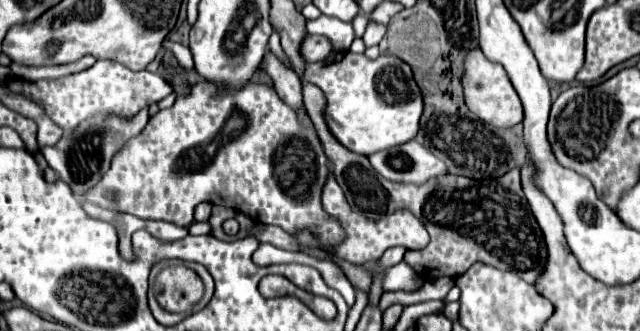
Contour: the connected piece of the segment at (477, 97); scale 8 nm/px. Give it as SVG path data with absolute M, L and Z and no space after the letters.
M472 49L472 53L468 53L468 61L466 65L466 75L464 75L464 97L466 97L466 105L472 113L476 113L482 121L488 121L496 127L514 127L522 121L522 103L518 93L514 91L508 73L504 71L502 65L492 63L484 57L484 53L480 49Z

